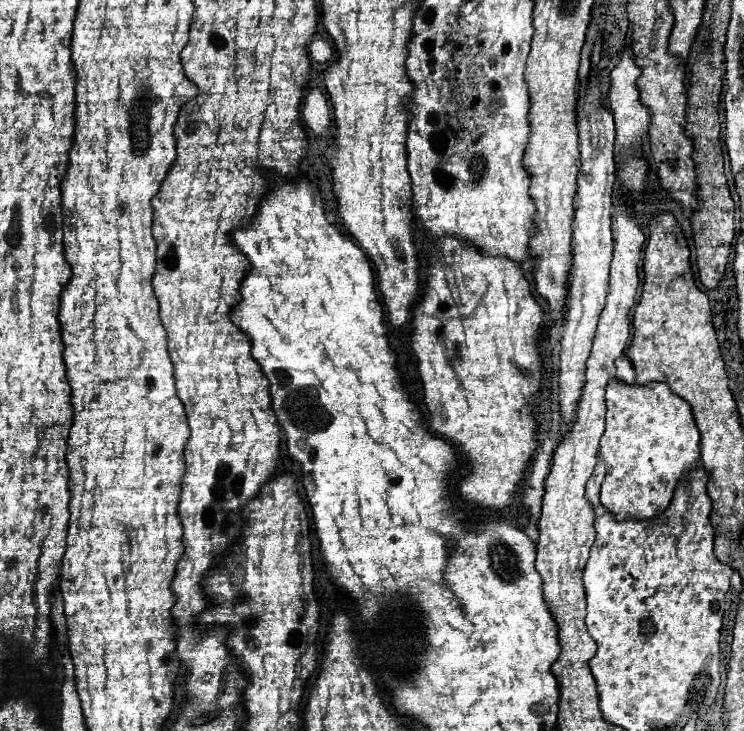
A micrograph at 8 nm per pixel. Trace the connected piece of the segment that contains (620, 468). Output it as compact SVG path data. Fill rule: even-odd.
M611 379L609 381L609 387L607 387L607 427L605 427L605 433L601 437L601 447L599 447L599 455L603 457L605 461L605 479L603 479L603 485L601 485L601 505L617 515L615 519L653 519L655 515L661 515L669 503L669 497L673 495L677 483L681 481L681 477L685 475L685 471L693 471L693 463L699 463L701 461L701 455L699 455L699 431L695 427L695 419L691 415L691 407L687 401L679 399L677 395L673 395L667 387L667 383L649 383L647 387L643 385L625 385L623 381L619 379Z

